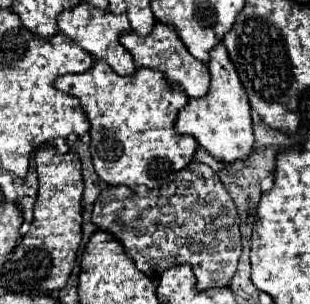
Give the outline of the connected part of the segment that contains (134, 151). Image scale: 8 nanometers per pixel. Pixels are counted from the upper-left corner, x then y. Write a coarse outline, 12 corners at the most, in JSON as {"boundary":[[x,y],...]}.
{"boundary":[[95,61],[55,87],[91,123],[107,185],[163,187],[191,163],[189,99]]}

